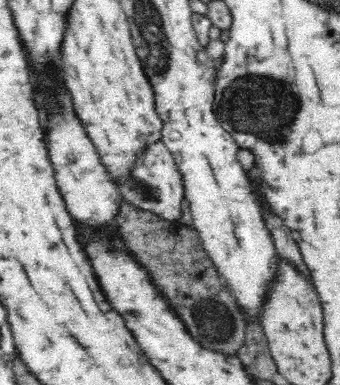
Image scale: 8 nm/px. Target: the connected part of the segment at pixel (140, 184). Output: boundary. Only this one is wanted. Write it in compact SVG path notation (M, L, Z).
M162 141L153 144L140 159L136 173L139 179L135 181L135 184L119 189L121 199L130 201L141 209L153 211L168 221L179 223L184 213L181 205L183 205L183 198L186 197L185 186L183 174L169 148Z

